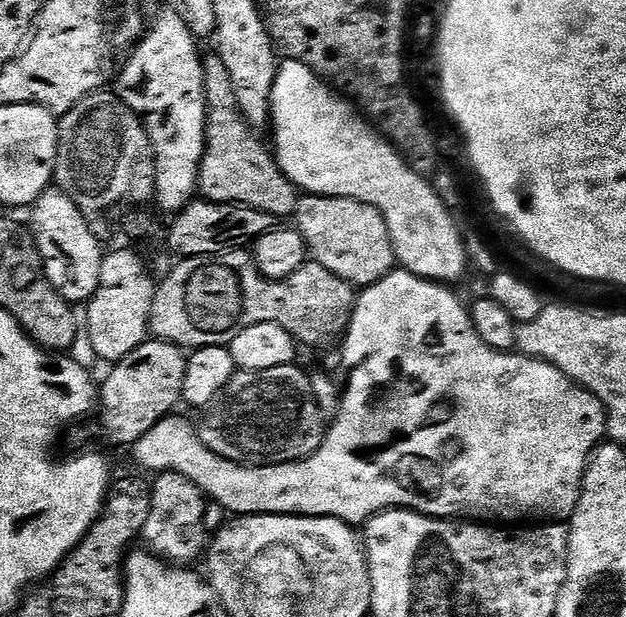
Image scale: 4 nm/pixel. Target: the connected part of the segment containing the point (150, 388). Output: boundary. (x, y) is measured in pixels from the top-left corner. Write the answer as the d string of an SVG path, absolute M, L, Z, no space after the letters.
M149 338L130 357L115 364L98 387L98 416L104 422L104 439L116 447L131 448L158 421L167 419L181 402L186 381L188 355L185 348L176 347L162 339Z

